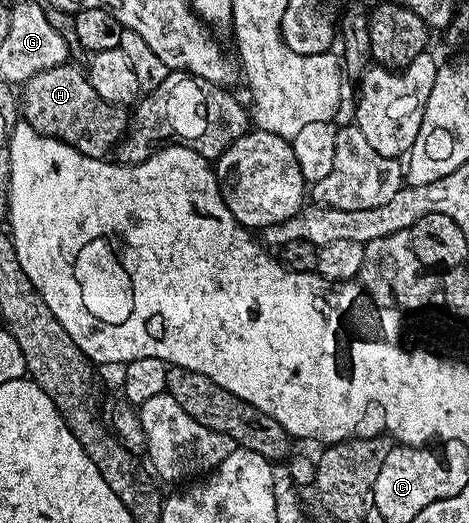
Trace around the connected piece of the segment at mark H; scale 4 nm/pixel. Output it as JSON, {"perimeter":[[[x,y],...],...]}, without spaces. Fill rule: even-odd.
{"perimeter":[[[66,62],[49,70],[43,70],[25,81],[23,85],[25,93],[21,96],[21,112],[25,116],[22,117],[24,123],[32,126],[42,136],[62,140],[64,144],[78,148],[84,156],[100,160],[108,157],[128,132],[130,113],[122,105],[103,102],[103,98],[99,98],[99,94],[95,94],[88,75],[82,69],[80,72],[79,69],[72,68],[71,64]]]}

